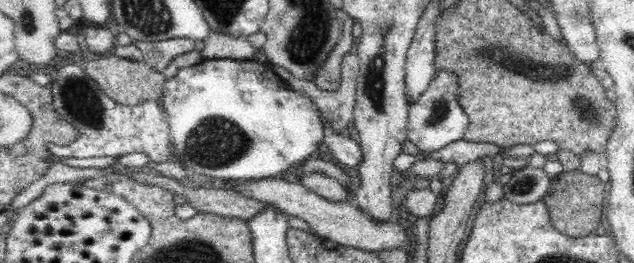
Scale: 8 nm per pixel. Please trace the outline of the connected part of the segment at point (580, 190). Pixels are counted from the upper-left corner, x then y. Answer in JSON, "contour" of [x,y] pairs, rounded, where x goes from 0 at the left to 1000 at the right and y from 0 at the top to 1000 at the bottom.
{"contour":[[[915,643],[888,650],[880,673],[866,684],[861,738],[850,764],[860,772],[866,840],[875,871],[897,901],[921,901],[937,890],[948,852],[954,753],[954,696],[942,665],[923,665]]]}

